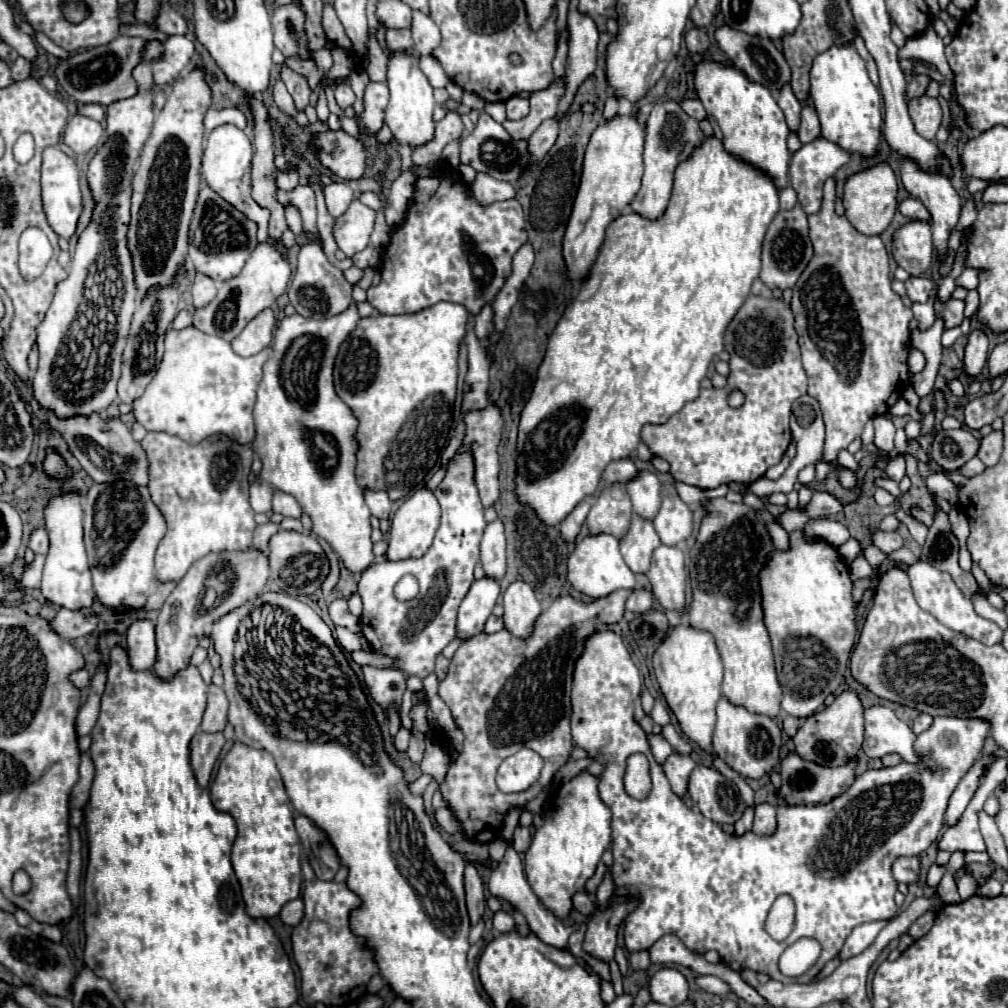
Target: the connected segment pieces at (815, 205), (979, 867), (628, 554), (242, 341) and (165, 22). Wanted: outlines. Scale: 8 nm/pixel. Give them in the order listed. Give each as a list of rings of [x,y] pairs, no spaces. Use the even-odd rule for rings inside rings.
[[[816,139],[812,143],[806,143],[802,145],[790,159],[790,169],[788,169],[788,175],[790,175],[790,185],[794,187],[794,191],[798,193],[798,203],[802,205],[802,209],[810,215],[810,213],[816,213],[820,211],[820,203],[822,203],[822,187],[824,187],[824,181],[828,177],[832,177],[846,161],[850,159],[850,155],[840,149],[836,143],[828,141],[828,139]]]
[[[988,861],[988,863],[966,863],[964,869],[966,869],[966,873],[970,873],[976,879],[978,885],[984,885],[990,879],[990,875],[994,873],[994,863],[992,861]]]
[[[634,515],[628,535],[620,543],[620,553],[634,573],[646,573],[650,569],[652,553],[660,545],[660,537],[656,535],[652,523]]]
[[[264,309],[232,341],[232,349],[244,357],[256,355],[258,351],[262,351],[272,343],[274,329],[276,329],[276,313],[272,309]]]
[[[170,5],[162,7],[162,11],[156,19],[156,25],[158,25],[158,31],[164,31],[166,35],[172,35],[172,33],[186,35],[188,33],[186,19],[182,19],[182,15],[178,15]]]

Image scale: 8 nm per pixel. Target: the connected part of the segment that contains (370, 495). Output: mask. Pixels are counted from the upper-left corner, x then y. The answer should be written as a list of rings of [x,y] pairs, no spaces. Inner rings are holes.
[[[366,491],[366,505],[370,507],[372,515],[382,519],[388,519],[390,509],[392,509],[392,501],[388,499],[386,491]]]

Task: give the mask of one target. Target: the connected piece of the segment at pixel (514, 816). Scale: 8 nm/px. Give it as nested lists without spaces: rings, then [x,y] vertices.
[[[510,809],[506,819],[504,819],[504,827],[502,827],[502,837],[512,841],[512,833],[514,833],[514,827],[518,825],[518,817],[520,817],[520,811],[522,809]]]

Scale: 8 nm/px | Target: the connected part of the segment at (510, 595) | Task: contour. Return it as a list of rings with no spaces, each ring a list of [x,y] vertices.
[[[516,581],[508,587],[504,593],[504,627],[514,637],[528,637],[540,613],[542,605],[528,583]]]

